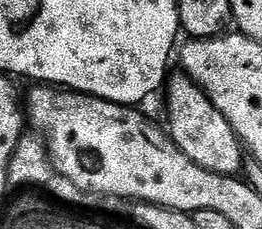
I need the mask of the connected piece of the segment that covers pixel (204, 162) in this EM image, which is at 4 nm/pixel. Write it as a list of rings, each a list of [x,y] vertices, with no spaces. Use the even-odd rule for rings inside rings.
[[[184,72],[171,73],[164,86],[166,94],[166,118],[170,121],[168,133],[178,145],[179,150],[188,156],[200,168],[211,170],[212,173],[234,176],[243,169],[244,147],[237,134],[234,133],[232,124],[224,115],[212,104],[206,93],[194,83]]]

